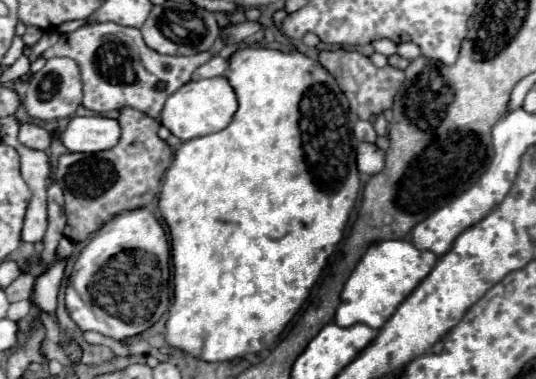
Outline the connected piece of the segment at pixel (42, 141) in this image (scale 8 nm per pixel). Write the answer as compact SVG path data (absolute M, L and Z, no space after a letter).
M22 121L20 131L18 131L18 141L30 149L46 151L52 143L52 135L46 131L44 125L40 125L36 121Z

